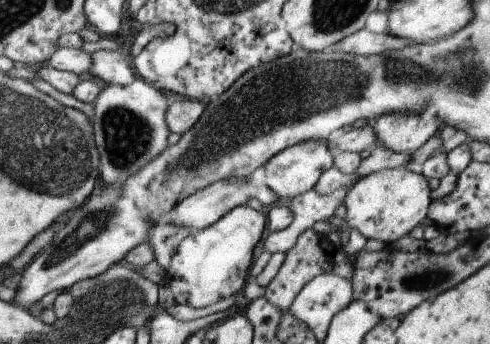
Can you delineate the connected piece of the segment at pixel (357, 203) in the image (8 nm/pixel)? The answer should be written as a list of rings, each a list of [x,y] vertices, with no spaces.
[[[408,166],[374,172],[349,188],[345,201],[345,220],[350,229],[360,232],[364,239],[392,245],[428,218],[431,191],[427,179],[418,170]]]

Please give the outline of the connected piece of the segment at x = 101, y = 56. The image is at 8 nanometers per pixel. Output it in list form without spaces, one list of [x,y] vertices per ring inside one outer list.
[[[98,50],[91,54],[88,76],[99,77],[107,84],[130,84],[136,78],[121,50]]]

